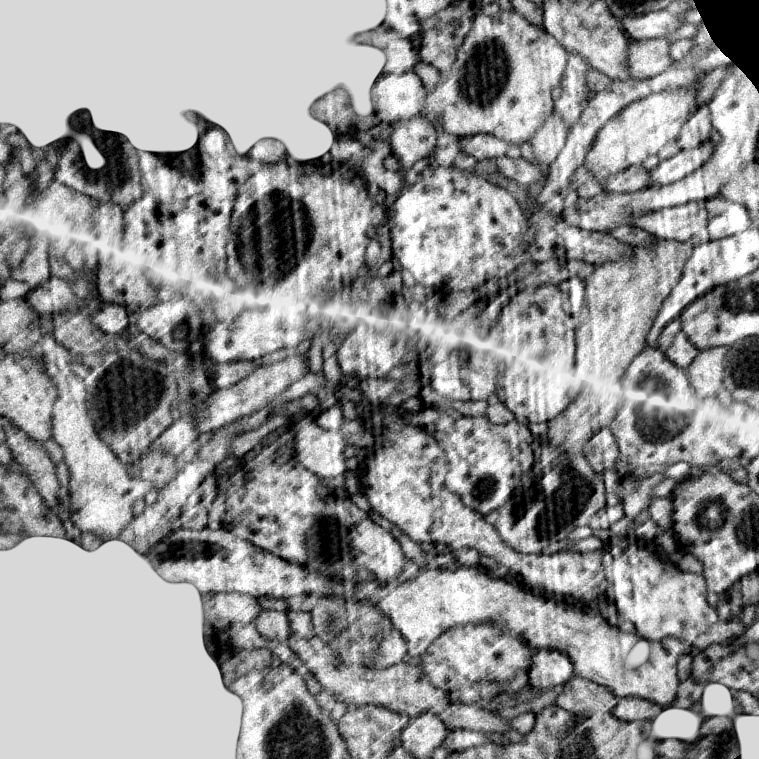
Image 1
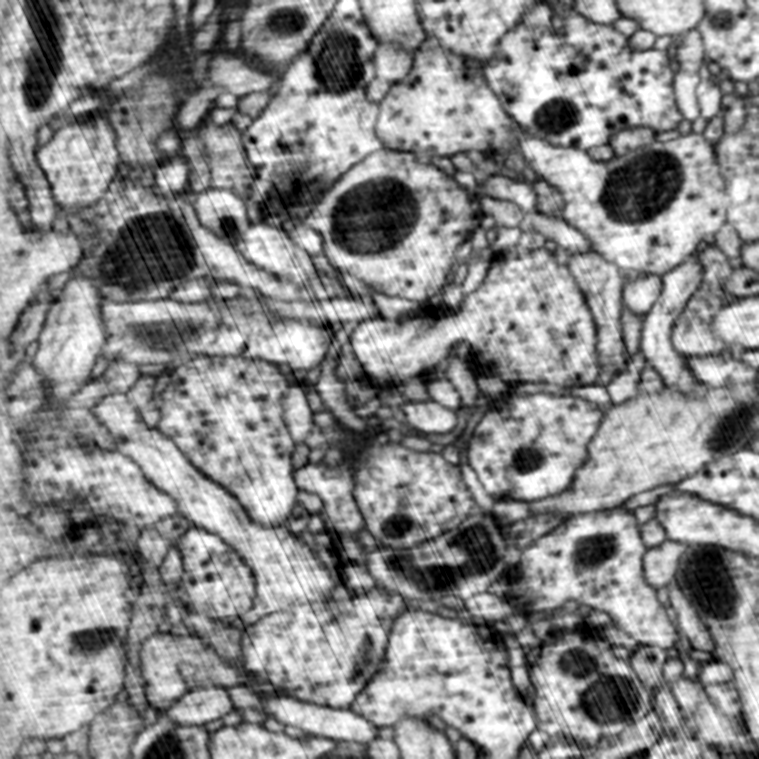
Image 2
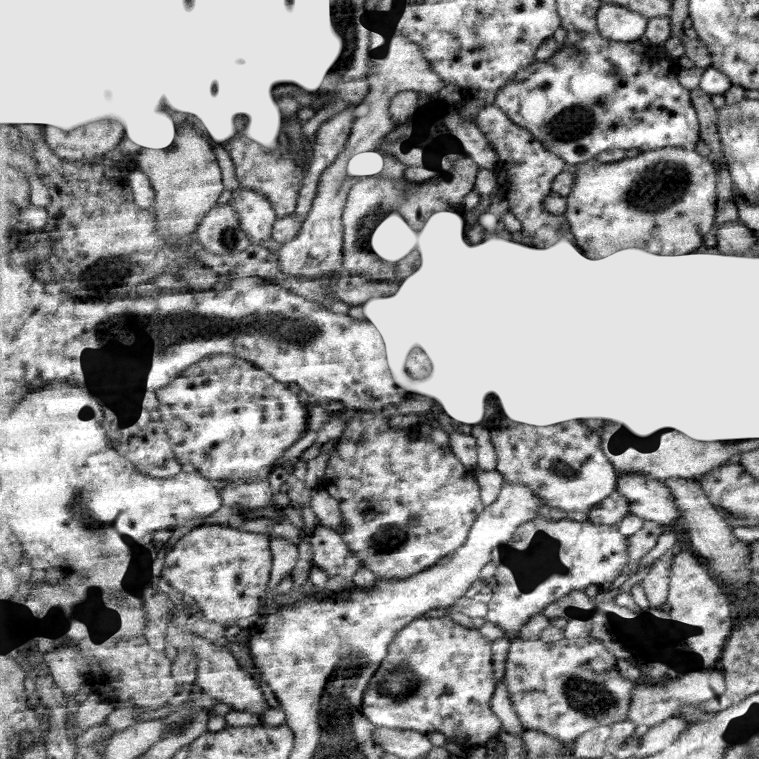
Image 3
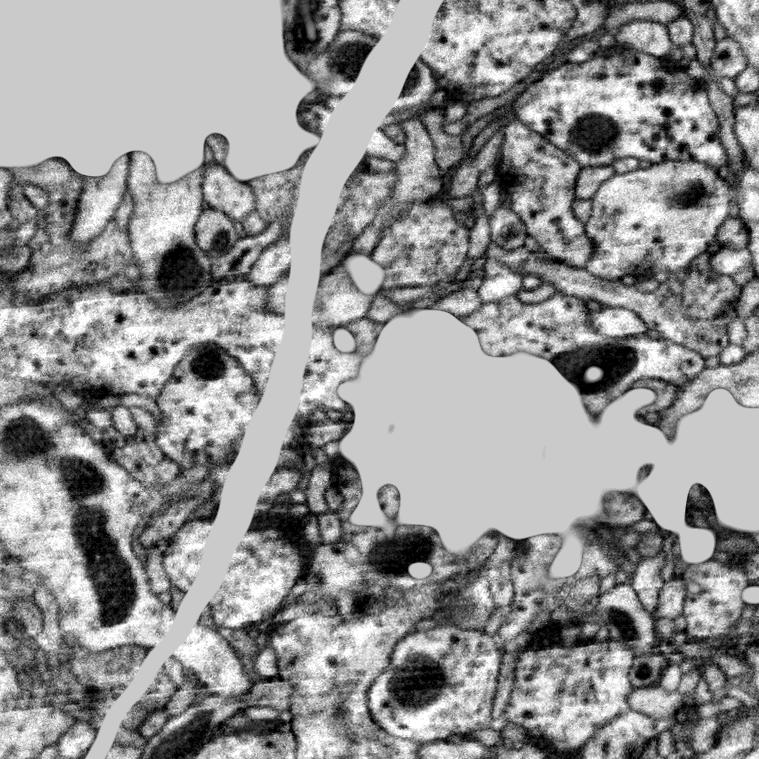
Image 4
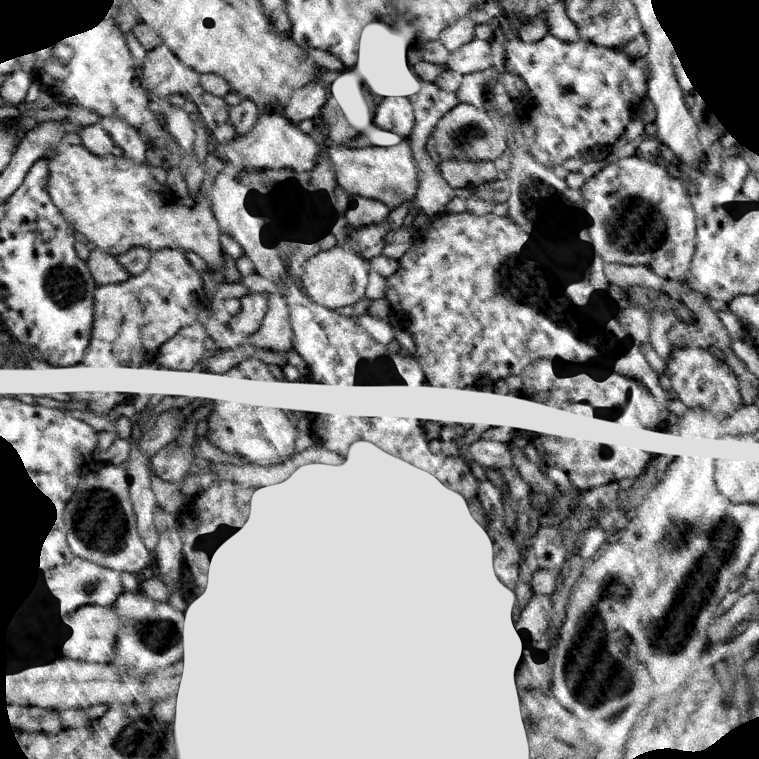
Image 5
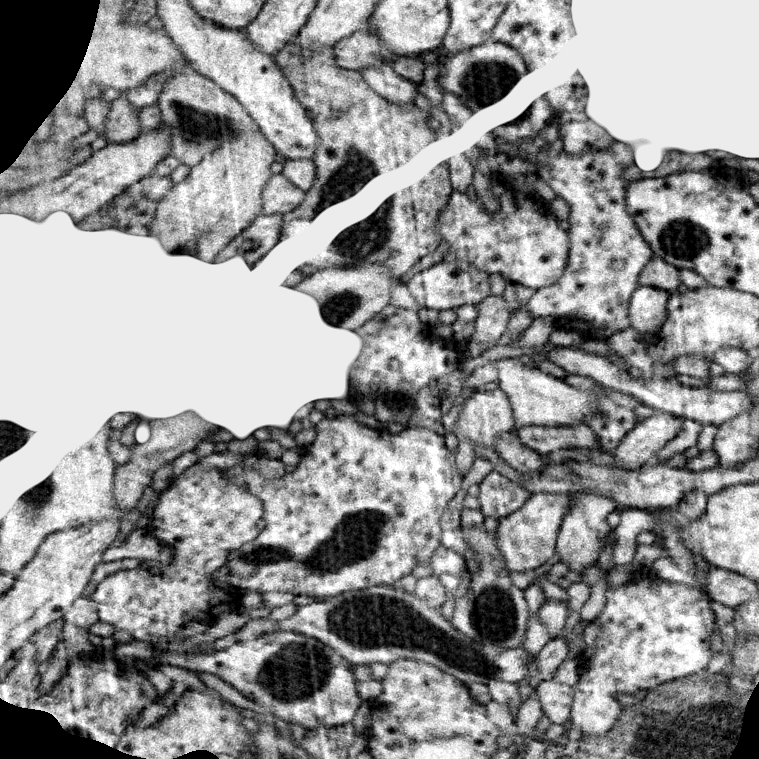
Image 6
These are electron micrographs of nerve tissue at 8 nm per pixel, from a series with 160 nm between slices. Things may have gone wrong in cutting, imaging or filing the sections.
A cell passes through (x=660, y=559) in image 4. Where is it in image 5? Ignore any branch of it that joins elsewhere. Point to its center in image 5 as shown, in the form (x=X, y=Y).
(x=476, y=53)

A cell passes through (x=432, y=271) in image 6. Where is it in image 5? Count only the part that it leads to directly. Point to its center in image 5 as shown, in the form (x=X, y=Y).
(x=244, y=419)

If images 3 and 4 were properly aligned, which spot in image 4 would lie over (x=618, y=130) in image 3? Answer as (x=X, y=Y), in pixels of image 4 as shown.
(x=635, y=137)

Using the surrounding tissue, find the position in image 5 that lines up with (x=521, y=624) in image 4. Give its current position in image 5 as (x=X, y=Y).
(x=540, y=156)

